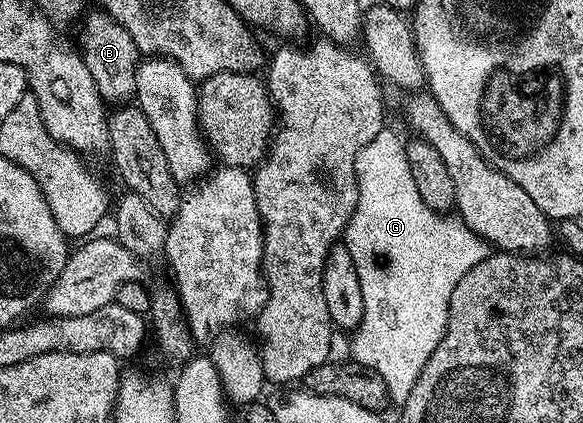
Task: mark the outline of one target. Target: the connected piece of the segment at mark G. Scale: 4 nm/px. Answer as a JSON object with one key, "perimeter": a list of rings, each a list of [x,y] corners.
{"perimeter":[[[392,129],[379,132],[375,141],[367,141],[367,145],[359,149],[355,173],[359,201],[351,221],[345,226],[343,242],[351,253],[351,261],[355,261],[355,273],[359,273],[363,321],[351,335],[351,359],[368,371],[374,371],[383,381],[390,400],[400,405],[407,401],[415,381],[419,381],[419,373],[423,373],[423,365],[427,365],[443,337],[455,285],[459,285],[467,269],[475,269],[479,261],[489,256],[491,248],[456,214],[432,211],[420,199],[405,156],[405,143]]]}

